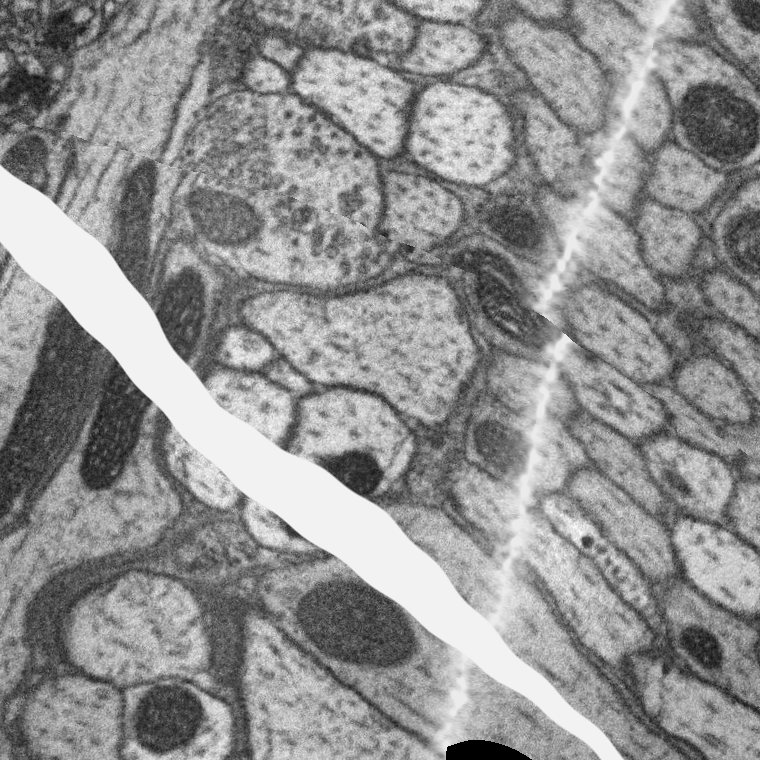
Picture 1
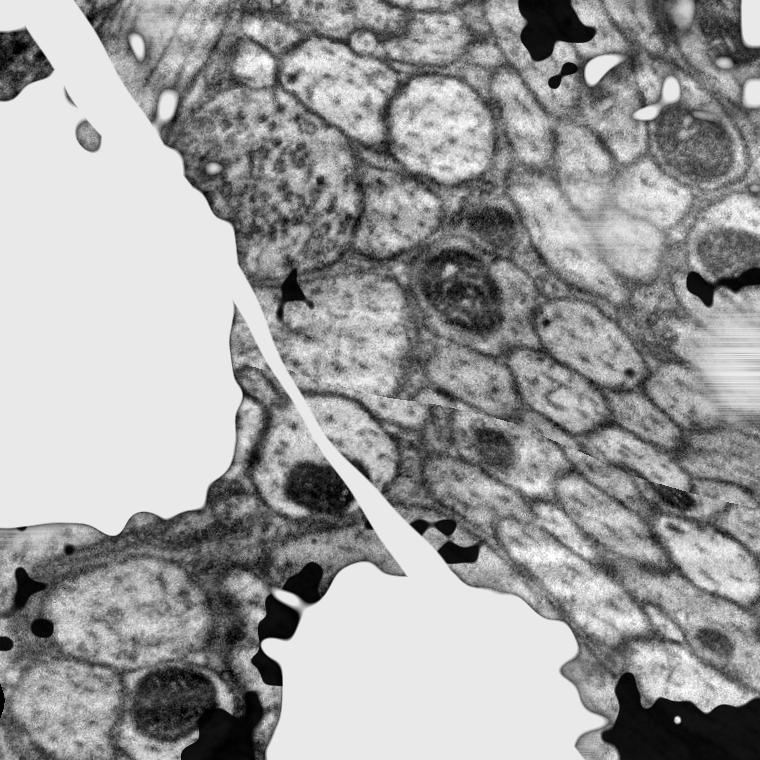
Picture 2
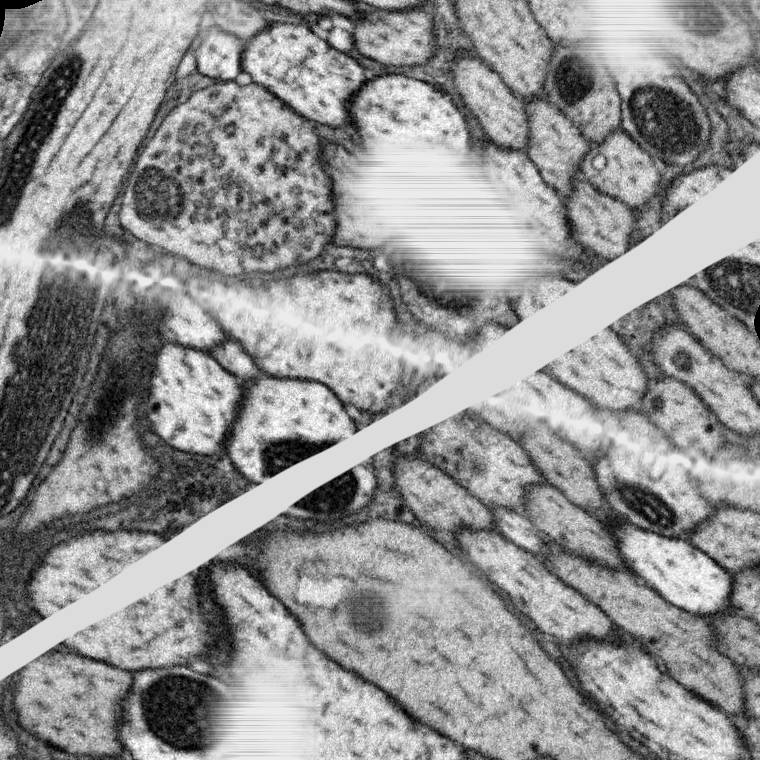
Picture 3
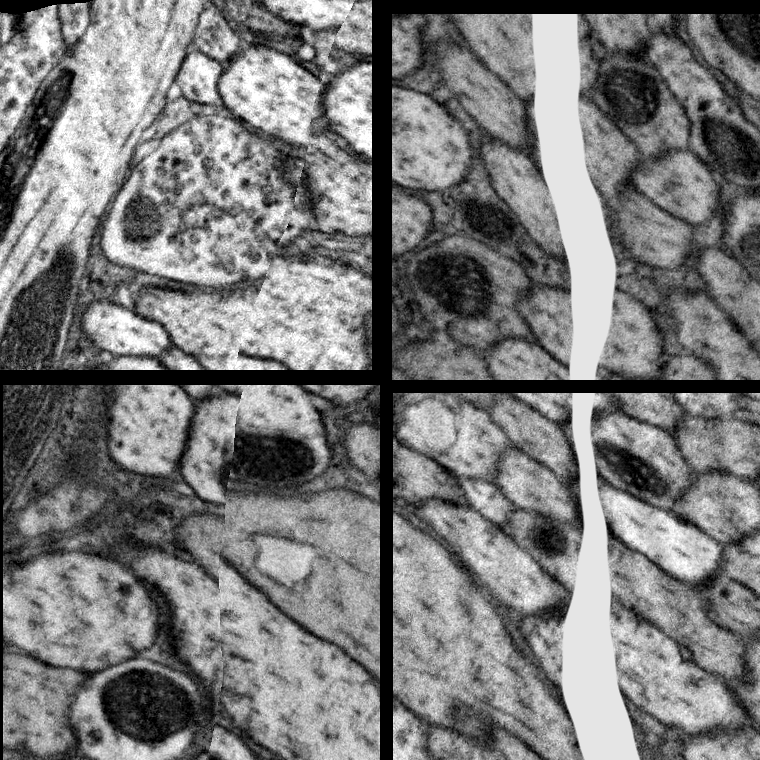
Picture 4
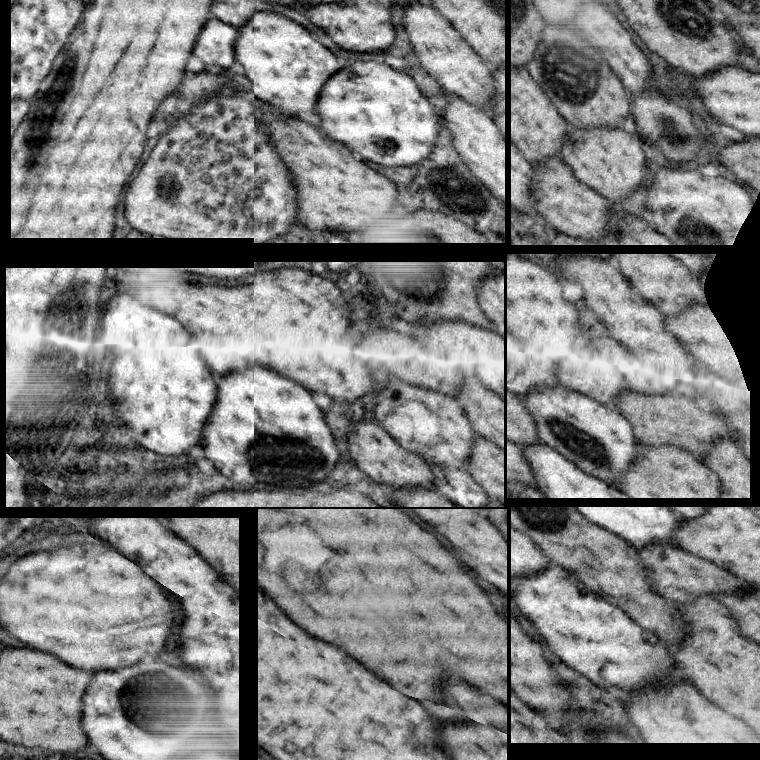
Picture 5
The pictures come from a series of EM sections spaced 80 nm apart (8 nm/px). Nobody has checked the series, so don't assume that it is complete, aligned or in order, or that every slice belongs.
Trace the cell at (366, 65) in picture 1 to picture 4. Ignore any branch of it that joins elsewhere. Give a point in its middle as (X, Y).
(267, 89)

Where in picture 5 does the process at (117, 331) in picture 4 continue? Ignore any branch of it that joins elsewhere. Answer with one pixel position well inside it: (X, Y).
(127, 324)

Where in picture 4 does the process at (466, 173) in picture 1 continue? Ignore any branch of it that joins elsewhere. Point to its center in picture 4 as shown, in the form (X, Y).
(404, 135)

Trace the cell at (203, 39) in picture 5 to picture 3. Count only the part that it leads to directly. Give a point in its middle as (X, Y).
(218, 55)

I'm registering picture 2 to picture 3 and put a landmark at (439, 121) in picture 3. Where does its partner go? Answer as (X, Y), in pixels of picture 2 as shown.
(454, 117)

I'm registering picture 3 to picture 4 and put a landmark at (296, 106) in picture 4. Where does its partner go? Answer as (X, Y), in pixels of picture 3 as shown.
(313, 76)

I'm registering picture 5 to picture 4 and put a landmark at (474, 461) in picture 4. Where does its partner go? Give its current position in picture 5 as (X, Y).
(459, 462)

